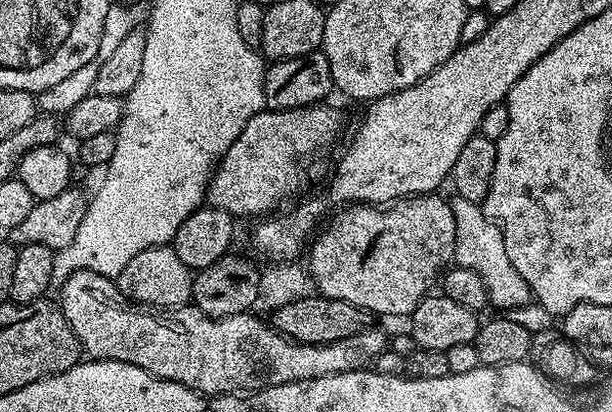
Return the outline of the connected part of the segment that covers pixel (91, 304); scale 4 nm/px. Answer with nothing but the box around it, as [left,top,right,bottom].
[57,270,389,396]

